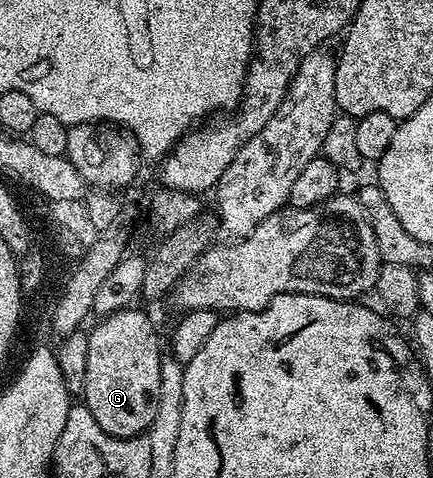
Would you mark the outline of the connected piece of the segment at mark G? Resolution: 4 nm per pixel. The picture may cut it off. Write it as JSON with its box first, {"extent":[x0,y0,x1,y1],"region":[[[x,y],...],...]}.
{"extent":[82,308,160,438],"region":[[[137,308],[120,310],[117,314],[101,317],[93,330],[87,331],[88,351],[86,352],[86,384],[82,395],[83,405],[98,420],[98,428],[115,438],[133,438],[144,434],[158,412],[160,391],[160,338],[156,326]]]}

